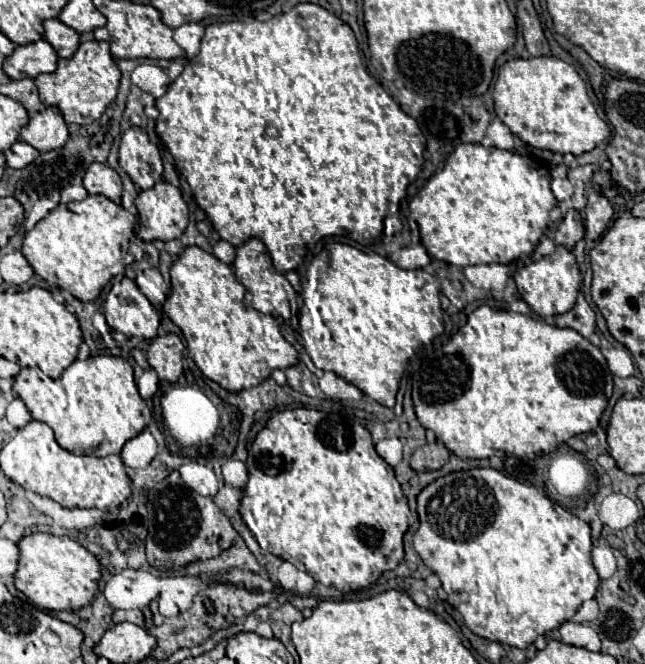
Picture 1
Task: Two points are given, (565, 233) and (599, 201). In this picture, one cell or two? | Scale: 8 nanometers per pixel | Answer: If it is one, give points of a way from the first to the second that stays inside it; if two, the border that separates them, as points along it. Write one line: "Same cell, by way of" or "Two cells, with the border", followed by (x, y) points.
Two cells, with the border (583, 212), (585, 217), (585, 237)

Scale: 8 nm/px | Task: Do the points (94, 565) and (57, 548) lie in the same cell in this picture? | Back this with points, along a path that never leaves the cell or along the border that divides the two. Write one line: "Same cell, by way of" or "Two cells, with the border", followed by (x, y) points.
Same cell, by way of (89, 565)

